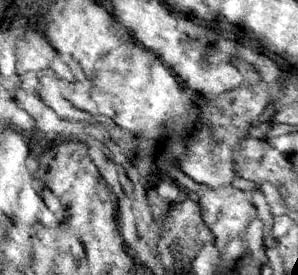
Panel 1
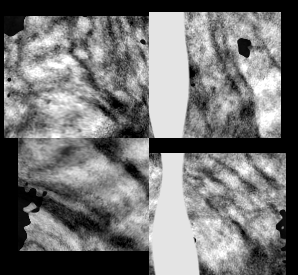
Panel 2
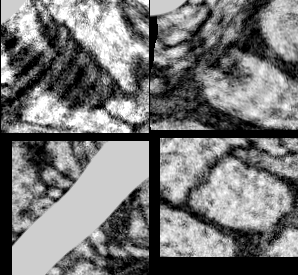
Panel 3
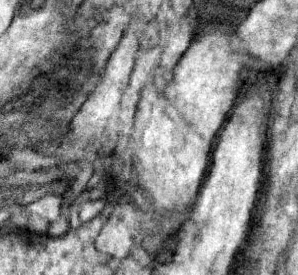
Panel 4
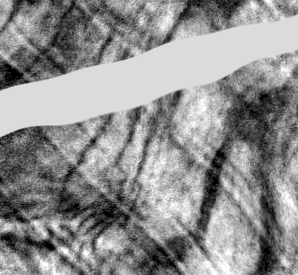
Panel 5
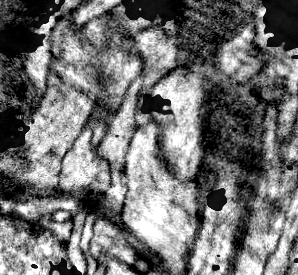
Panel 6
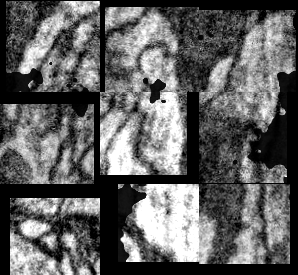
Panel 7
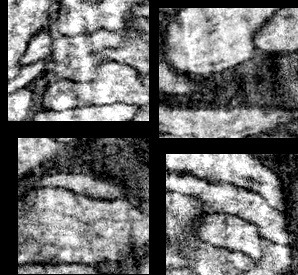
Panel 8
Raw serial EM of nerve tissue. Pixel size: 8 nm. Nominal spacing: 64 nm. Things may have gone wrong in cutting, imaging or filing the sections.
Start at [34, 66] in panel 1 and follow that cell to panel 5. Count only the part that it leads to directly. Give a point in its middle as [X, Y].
[169, 8]

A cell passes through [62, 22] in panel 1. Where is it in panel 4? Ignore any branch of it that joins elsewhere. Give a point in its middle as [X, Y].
[205, 89]

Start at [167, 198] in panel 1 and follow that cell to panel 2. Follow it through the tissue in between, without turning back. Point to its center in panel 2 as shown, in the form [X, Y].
[119, 94]

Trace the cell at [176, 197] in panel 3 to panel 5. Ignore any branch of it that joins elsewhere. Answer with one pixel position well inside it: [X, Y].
[172, 192]

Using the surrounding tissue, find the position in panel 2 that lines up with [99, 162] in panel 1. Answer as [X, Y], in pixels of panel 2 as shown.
[201, 125]

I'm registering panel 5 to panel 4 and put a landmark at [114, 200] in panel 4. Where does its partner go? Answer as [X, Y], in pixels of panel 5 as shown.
[119, 212]

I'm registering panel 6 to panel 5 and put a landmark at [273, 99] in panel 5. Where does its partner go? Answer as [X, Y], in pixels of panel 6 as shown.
[271, 74]

